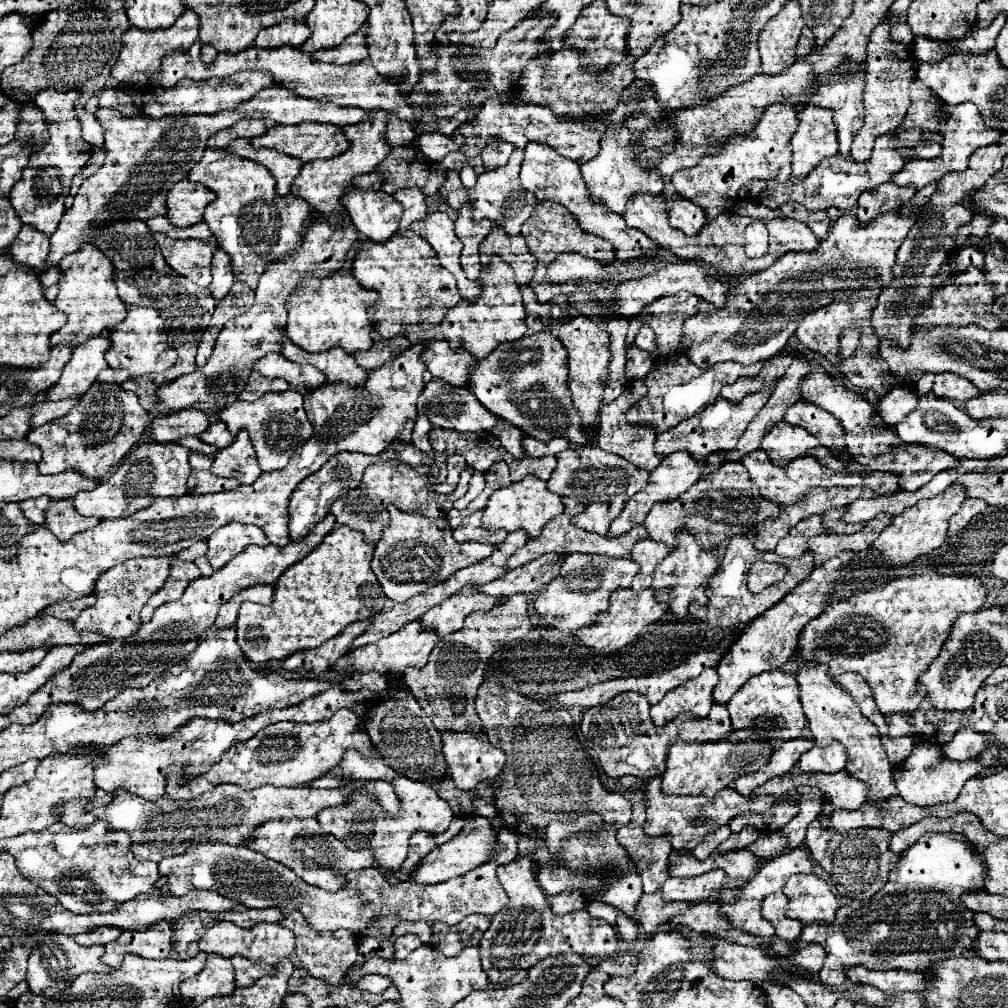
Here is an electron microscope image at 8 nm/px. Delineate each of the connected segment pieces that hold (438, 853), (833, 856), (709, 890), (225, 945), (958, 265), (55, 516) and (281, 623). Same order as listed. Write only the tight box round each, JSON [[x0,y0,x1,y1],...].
[[411,817,497,883],[805,825,899,899],[663,871,727,903],[201,921,295,965],[950,247,983,274],[45,501,99,541],[235,525,385,663]]

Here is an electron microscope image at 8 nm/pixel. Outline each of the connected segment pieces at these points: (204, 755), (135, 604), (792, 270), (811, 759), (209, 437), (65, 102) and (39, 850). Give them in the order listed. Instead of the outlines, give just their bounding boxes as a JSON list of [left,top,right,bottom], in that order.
[[93,719,239,801],[73,557,169,639],[759,211,917,293],[799,741,847,773],[201,421,235,449],[35,89,79,121],[11,821,159,913]]

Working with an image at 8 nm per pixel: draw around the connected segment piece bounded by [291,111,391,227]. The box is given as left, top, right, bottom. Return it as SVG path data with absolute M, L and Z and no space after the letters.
M371 111L371 115L367 119L363 119L361 123L343 127L347 141L349 141L349 149L333 159L315 159L315 161L305 163L299 171L299 175L293 179L291 193L305 199L311 205L311 209L315 209L329 225L335 225L335 227L349 225L351 217L341 207L339 199L351 187L349 181L353 181L359 175L371 173L373 165L377 167L387 157L387 151L391 147L385 141L385 127L387 127L387 113L385 111Z

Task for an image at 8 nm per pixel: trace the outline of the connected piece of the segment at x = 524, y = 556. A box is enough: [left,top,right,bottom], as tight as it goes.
[507,497,647,569]

